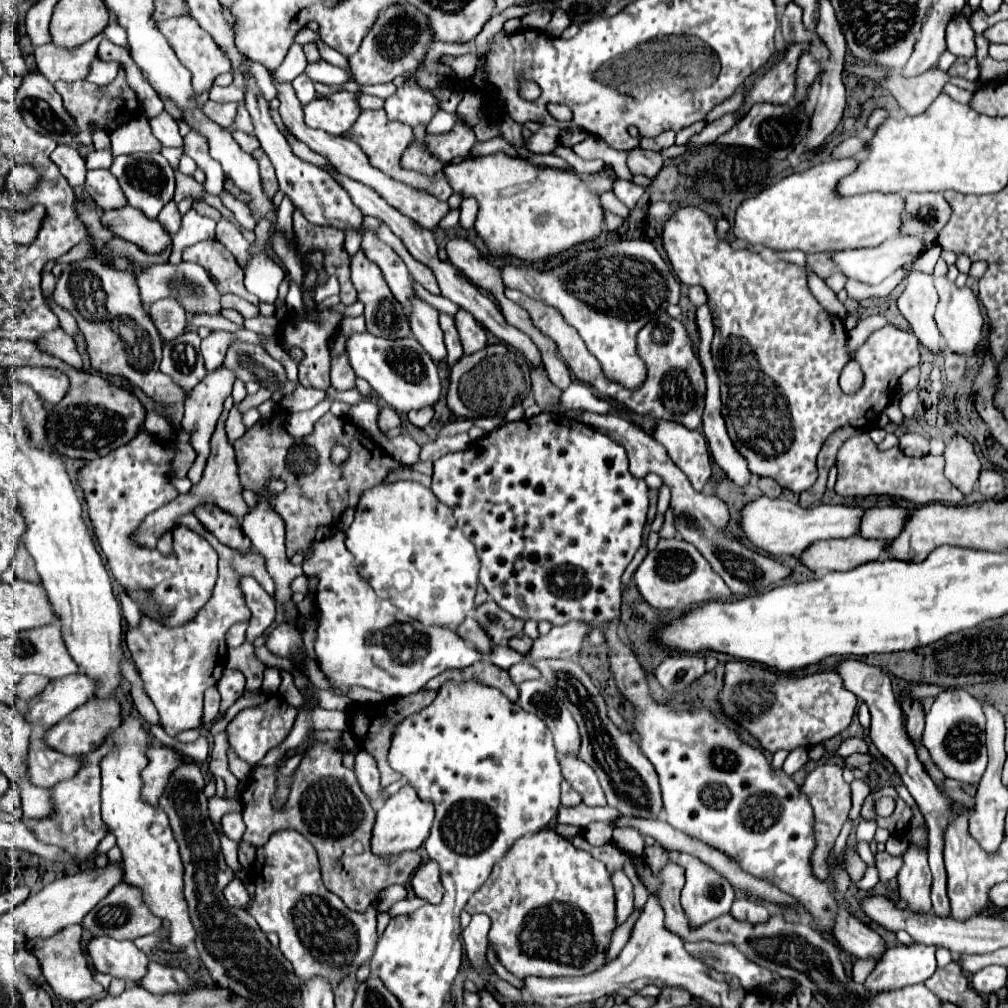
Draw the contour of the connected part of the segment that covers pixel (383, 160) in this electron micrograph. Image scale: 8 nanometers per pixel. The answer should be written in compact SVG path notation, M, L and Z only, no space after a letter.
M363 110L357 124L353 124L353 128L347 132L347 138L355 144L361 146L361 150L367 154L371 166L379 168L383 174L387 174L389 178L397 180L397 182L403 182L411 188L419 188L419 190L427 190L429 194L437 196L439 200L447 200L453 190L449 188L443 172L437 172L435 176L425 176L425 174L419 174L419 172L409 172L405 168L401 168L401 154L405 152L407 144L411 142L413 138L413 132L407 124L403 122L397 122L397 120L389 120L387 114L383 110Z

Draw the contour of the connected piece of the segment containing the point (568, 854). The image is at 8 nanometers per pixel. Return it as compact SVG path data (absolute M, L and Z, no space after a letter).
M545 828L523 836L509 848L489 874L489 880L469 898L465 906L469 913L462 910L460 924L468 925L470 914L487 914L491 918L489 946L495 950L497 960L517 978L583 976L605 964L605 952L615 930L613 904L615 890L605 864L595 860L589 852L577 850L567 838L555 834L554 829Z

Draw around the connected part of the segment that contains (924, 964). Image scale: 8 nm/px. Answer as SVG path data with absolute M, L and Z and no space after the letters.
M911 944L911 946L895 946L889 948L883 960L875 966L875 970L867 976L863 986L869 994L891 992L897 988L913 986L925 982L933 976L937 968L935 948L927 944Z

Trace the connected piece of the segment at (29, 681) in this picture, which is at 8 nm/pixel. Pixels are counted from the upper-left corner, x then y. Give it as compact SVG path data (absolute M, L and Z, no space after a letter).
M33 674L23 676L21 682L17 684L17 698L23 700L23 702L31 700L33 696L37 696L47 686L47 682L49 680L45 680L43 676L33 676Z

